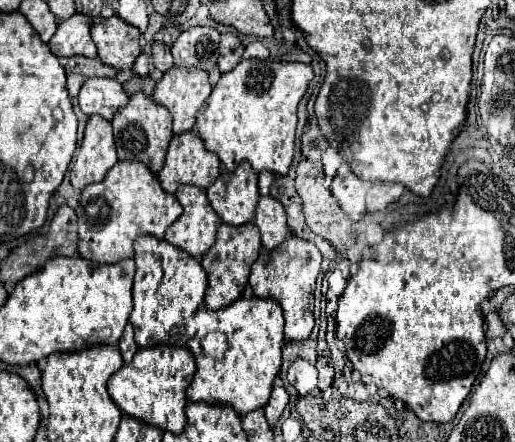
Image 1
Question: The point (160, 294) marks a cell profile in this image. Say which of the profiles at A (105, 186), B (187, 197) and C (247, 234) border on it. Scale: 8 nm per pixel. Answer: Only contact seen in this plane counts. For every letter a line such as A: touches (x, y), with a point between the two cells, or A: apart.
A: touches (144, 234)
B: touches (180, 248)
C: touches (207, 280)

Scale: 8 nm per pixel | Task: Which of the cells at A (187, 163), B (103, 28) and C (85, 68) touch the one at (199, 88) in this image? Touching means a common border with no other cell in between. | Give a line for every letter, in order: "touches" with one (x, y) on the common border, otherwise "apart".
A: touches (183, 131)
B: apart
C: apart

